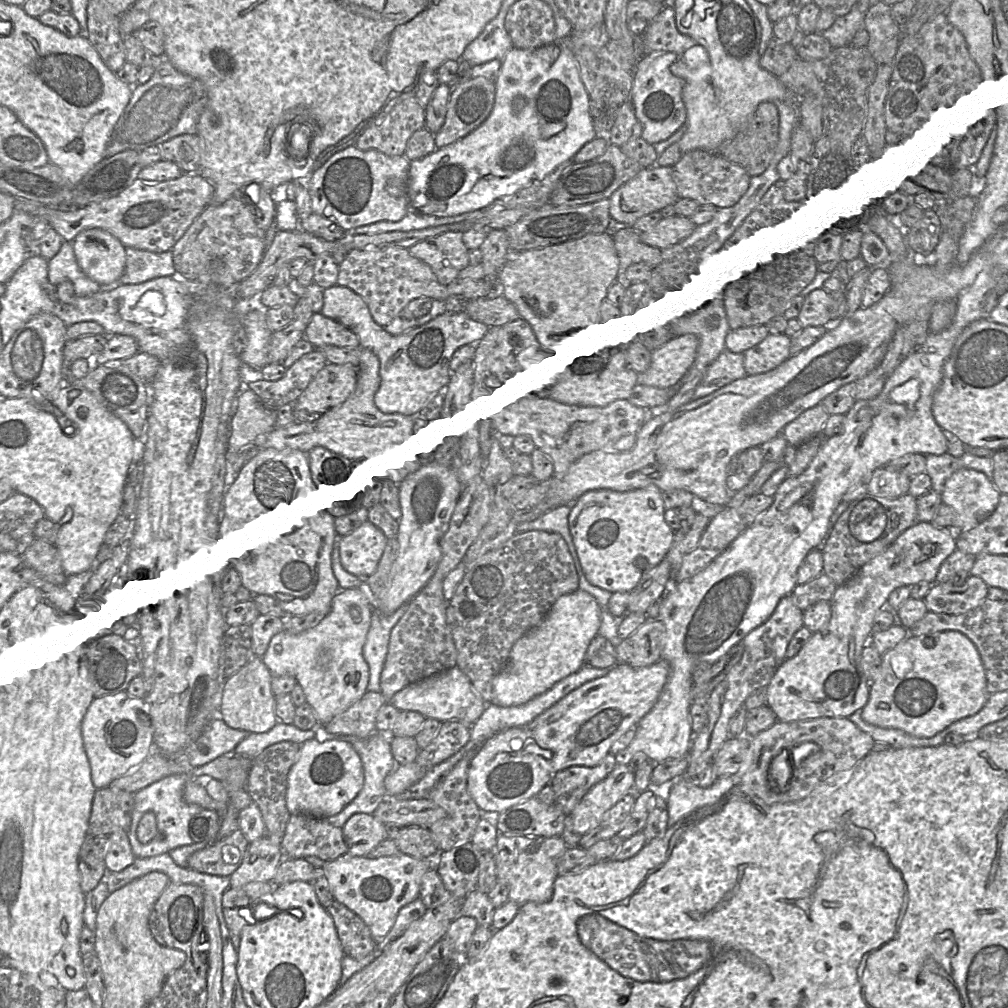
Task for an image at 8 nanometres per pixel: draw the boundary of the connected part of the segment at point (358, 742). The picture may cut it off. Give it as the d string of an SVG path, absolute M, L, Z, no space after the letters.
M376 732L367 738L330 734L329 739L339 739L349 742L360 756L364 770L364 785L358 795L338 814L326 818L330 824L336 827L343 827L348 819L355 813L374 813L377 806L386 795L386 788L384 785L386 776L400 764L395 761L392 755L390 738L385 733Z

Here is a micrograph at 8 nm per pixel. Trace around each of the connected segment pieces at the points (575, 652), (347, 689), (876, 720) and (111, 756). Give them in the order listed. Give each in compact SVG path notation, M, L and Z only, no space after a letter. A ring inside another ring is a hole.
M584 590L558 598L542 623L513 645L507 664L493 679L491 703L501 707L522 705L578 671L591 641L599 635L601 613L596 598Z
M360 586L353 588L339 588L339 590L332 599L330 611L319 621L318 624L302 632L291 632L282 627L276 632L274 632L268 641L266 651L261 656L263 662L268 667L272 675L292 675L296 679L297 683L303 689L306 702L308 702L315 710L318 725L323 726L329 721L331 721L335 716L344 712L355 702L357 702L368 691L367 685L369 682L369 666L363 657L363 646L365 644L366 636L371 624L371 612L372 607L370 605L369 599L367 595L363 592L363 590L360 588ZM353 607L355 607L359 611L360 621L354 621L354 619L352 618L350 610Z
M943 631L926 636L913 636L909 634L908 637L885 652L881 656L881 659L882 663L880 672L878 673L878 678L875 681L870 682L869 698L860 713L861 719L870 725L880 728L899 729L914 737L928 738L936 735L950 724L976 714L980 709L982 709L990 696L986 689L986 676L981 656L974 643L966 635L959 631Z
M126 691L95 697L84 714L81 733L90 763L91 779L96 789L108 787L113 780L135 769L156 748L153 744L152 724L143 698L131 696Z

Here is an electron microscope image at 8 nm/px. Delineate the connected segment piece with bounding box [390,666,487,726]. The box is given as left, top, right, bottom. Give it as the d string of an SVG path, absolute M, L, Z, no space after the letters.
M457 666L407 685L394 694L390 703L399 711L417 711L426 718L440 722L457 721L467 726L472 726L479 719L487 705Z

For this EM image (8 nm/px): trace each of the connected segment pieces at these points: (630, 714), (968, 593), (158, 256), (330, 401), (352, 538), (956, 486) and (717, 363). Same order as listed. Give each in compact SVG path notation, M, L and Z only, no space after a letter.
M666 661L646 667L617 663L602 677L588 681L570 692L526 726L539 747L552 753L553 773L571 766L593 767L608 753L612 743L652 709L669 676Z
M970 575L961 585L933 583L923 599L928 611L950 615L963 614L979 606L988 595L988 585Z
M127 247L126 267L119 281L121 285L140 284L158 277L174 275L177 275L177 271L172 250L155 253Z
M327 363L294 403L294 409L324 414L343 404L353 393L357 369L351 364Z
M362 515L353 521L349 533L337 533L337 541L342 566L363 578L376 569L385 545L385 535L366 515Z
M960 469L946 481L942 502L953 508L954 532L968 531L988 518L996 509L1001 493L980 471Z
M724 349L706 368L703 379L695 390L693 400L708 396L733 381L746 376L743 353L733 353Z

